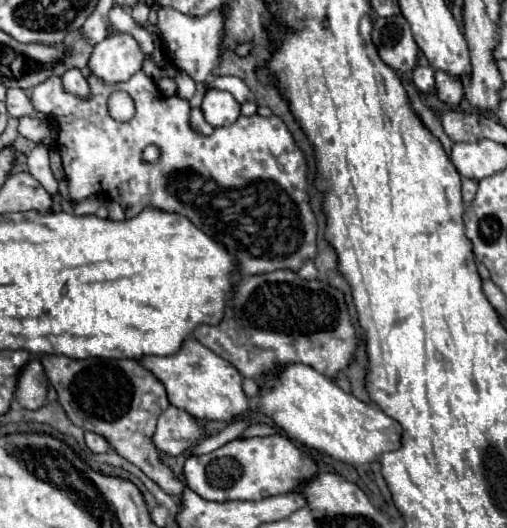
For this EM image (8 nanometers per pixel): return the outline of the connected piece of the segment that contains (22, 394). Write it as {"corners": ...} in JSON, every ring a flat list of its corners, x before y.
{"corners":[[32,357,18,379,16,401,24,409,36,411,46,405,46,393,48,393,48,379,44,375,42,363,38,357]]}

